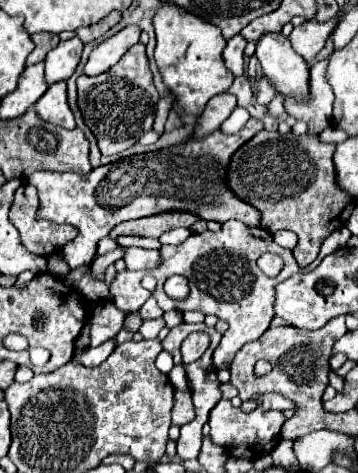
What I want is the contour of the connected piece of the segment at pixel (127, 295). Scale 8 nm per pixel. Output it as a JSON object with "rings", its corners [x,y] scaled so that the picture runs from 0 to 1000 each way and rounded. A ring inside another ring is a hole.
{"rings":[[[637,467],[603,493],[592,493],[592,488],[536,493],[508,518],[458,518],[458,522],[447,522],[447,548],[453,548],[453,556],[436,569],[330,577],[307,607],[307,636],[318,636],[318,645],[330,653],[341,653],[346,662],[380,662],[408,641],[408,632],[425,624],[425,628],[436,628],[441,649],[458,658],[475,658],[475,653],[492,653],[508,662],[559,658],[559,662],[603,666],[609,674],[631,679],[642,687],[642,704],[620,708],[620,721],[598,738],[598,751],[592,751],[603,780],[642,776],[659,742],[682,725],[721,717],[749,696],[749,687],[765,670],[765,653],[760,653],[765,649],[765,603],[804,590],[810,581],[832,577],[832,569],[838,569],[827,560],[816,526],[793,526],[777,514],[765,514],[760,493],[749,493],[743,484],[693,480],[670,467]],[[743,531],[771,535],[793,548],[788,577],[771,590],[743,586],[715,560],[721,543]],[[408,577],[436,586],[436,594],[441,594],[436,615],[408,615],[391,603],[391,590]],[[486,577],[520,581],[531,594],[531,624],[514,636],[486,636],[486,632],[464,628],[464,619],[453,615],[464,586],[486,581]]]}

